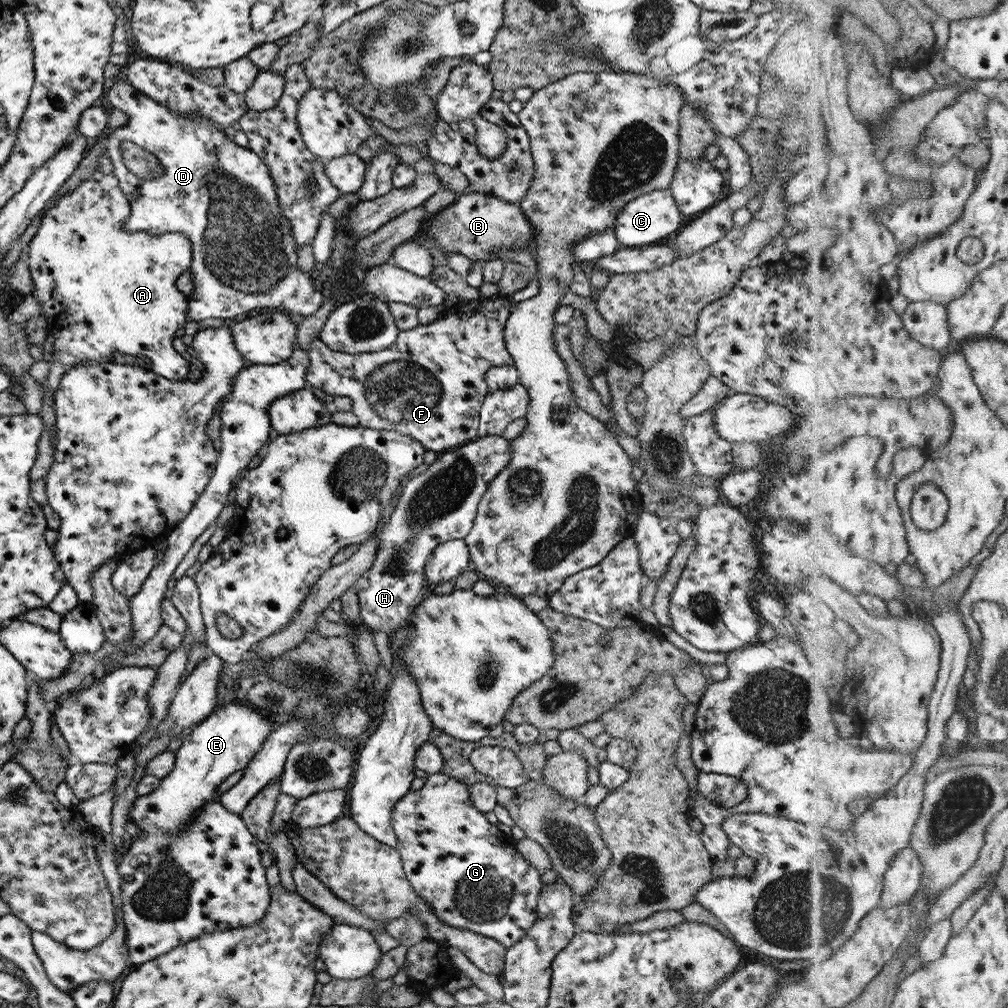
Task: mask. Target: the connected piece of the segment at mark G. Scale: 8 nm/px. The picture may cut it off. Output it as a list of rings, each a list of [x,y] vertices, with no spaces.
[[[435,773],[428,775],[425,782],[418,790],[409,789],[391,809],[391,826],[396,836],[396,844],[394,849],[400,856],[402,869],[405,872],[405,879],[411,885],[415,894],[418,894],[426,906],[432,910],[432,913],[444,924],[452,926],[453,928],[460,928],[461,930],[468,930],[469,932],[476,932],[481,936],[492,938],[503,945],[505,950],[512,944],[515,944],[520,938],[525,936],[529,927],[533,924],[536,915],[536,900],[541,890],[542,883],[540,882],[539,871],[531,866],[522,854],[518,854],[514,841],[510,837],[500,832],[495,825],[492,825],[486,818],[484,813],[472,805],[468,795],[468,786],[459,779],[453,778],[446,774]]]

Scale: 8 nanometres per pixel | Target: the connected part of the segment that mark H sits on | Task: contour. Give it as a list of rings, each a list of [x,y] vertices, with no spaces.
[[[500,435],[475,438],[437,455],[423,473],[404,479],[394,507],[390,507],[388,518],[385,518],[386,521],[375,534],[380,538],[375,560],[353,584],[359,602],[358,625],[363,626],[371,634],[380,631],[391,636],[395,628],[409,624],[415,608],[429,591],[422,577],[427,557],[430,556],[435,545],[453,539],[462,539],[469,532],[474,524],[478,500],[487,488],[488,482],[507,464],[510,457],[508,444],[509,440],[503,439]]]

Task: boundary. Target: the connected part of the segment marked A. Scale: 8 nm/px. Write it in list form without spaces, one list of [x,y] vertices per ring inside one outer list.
[[[98,170],[93,171],[77,189],[67,195],[60,196],[54,204],[50,204],[42,216],[39,228],[36,233],[29,239],[27,248],[24,250],[24,259],[28,266],[31,280],[34,286],[31,294],[43,307],[43,316],[46,320],[47,335],[51,334],[54,338],[53,352],[57,355],[61,365],[65,369],[75,365],[82,360],[95,360],[95,363],[112,362],[112,352],[122,352],[129,356],[146,356],[151,362],[150,370],[159,377],[166,378],[170,381],[185,379],[185,374],[189,370],[190,364],[177,353],[171,342],[175,336],[175,330],[183,326],[186,322],[186,312],[188,299],[175,287],[175,279],[188,269],[191,263],[191,242],[188,242],[184,234],[180,232],[164,232],[163,234],[149,234],[144,230],[137,232],[124,231],[122,224],[127,220],[130,213],[128,200],[123,192],[118,188],[118,181],[113,175],[105,176]]]

